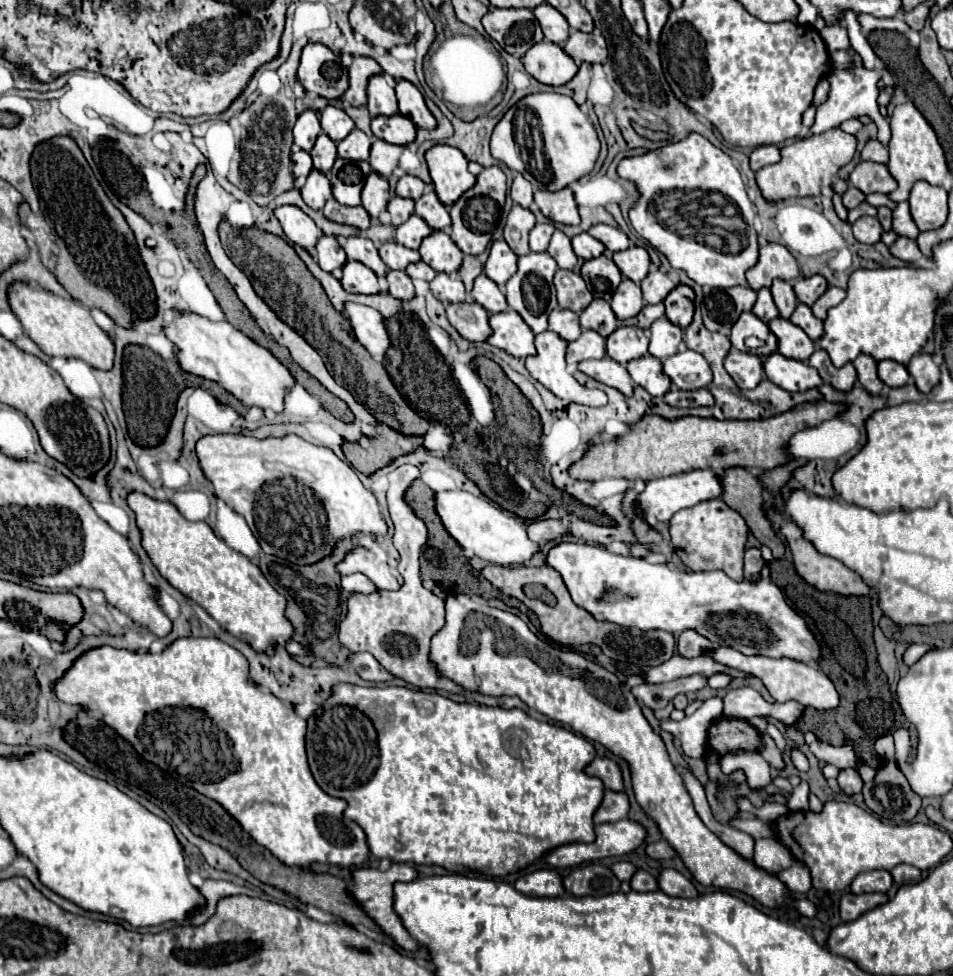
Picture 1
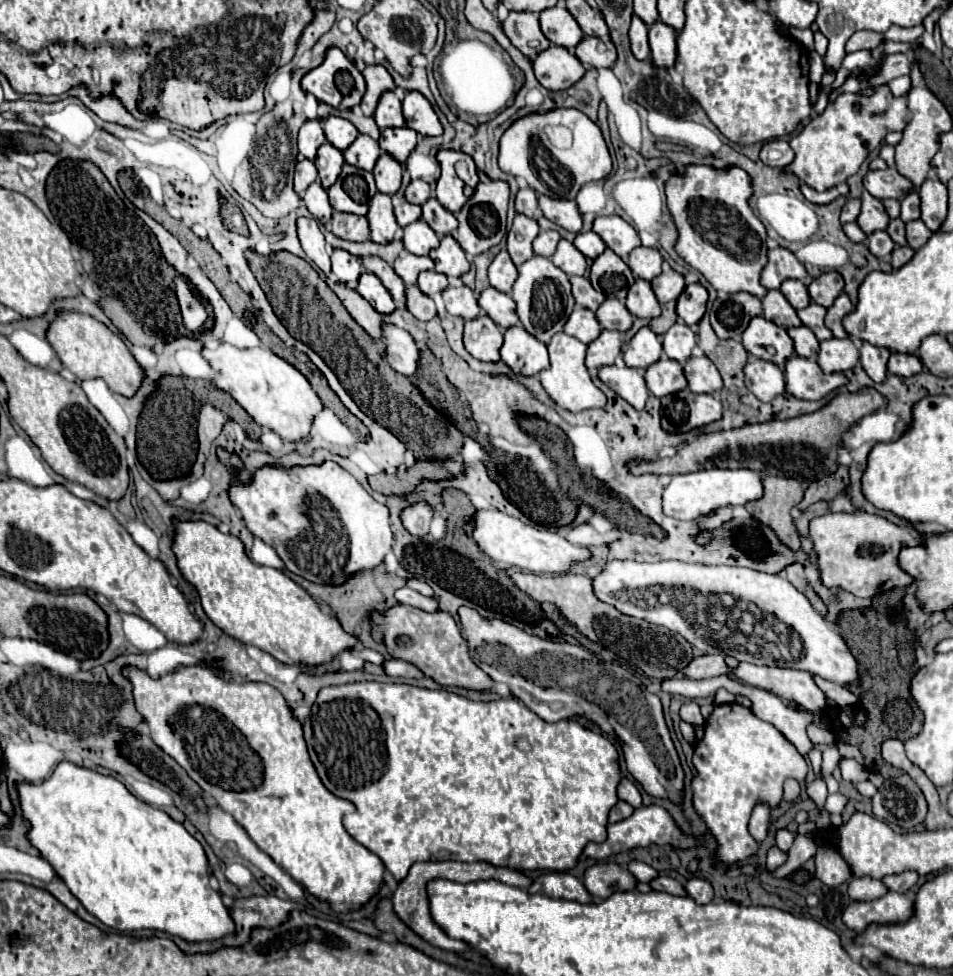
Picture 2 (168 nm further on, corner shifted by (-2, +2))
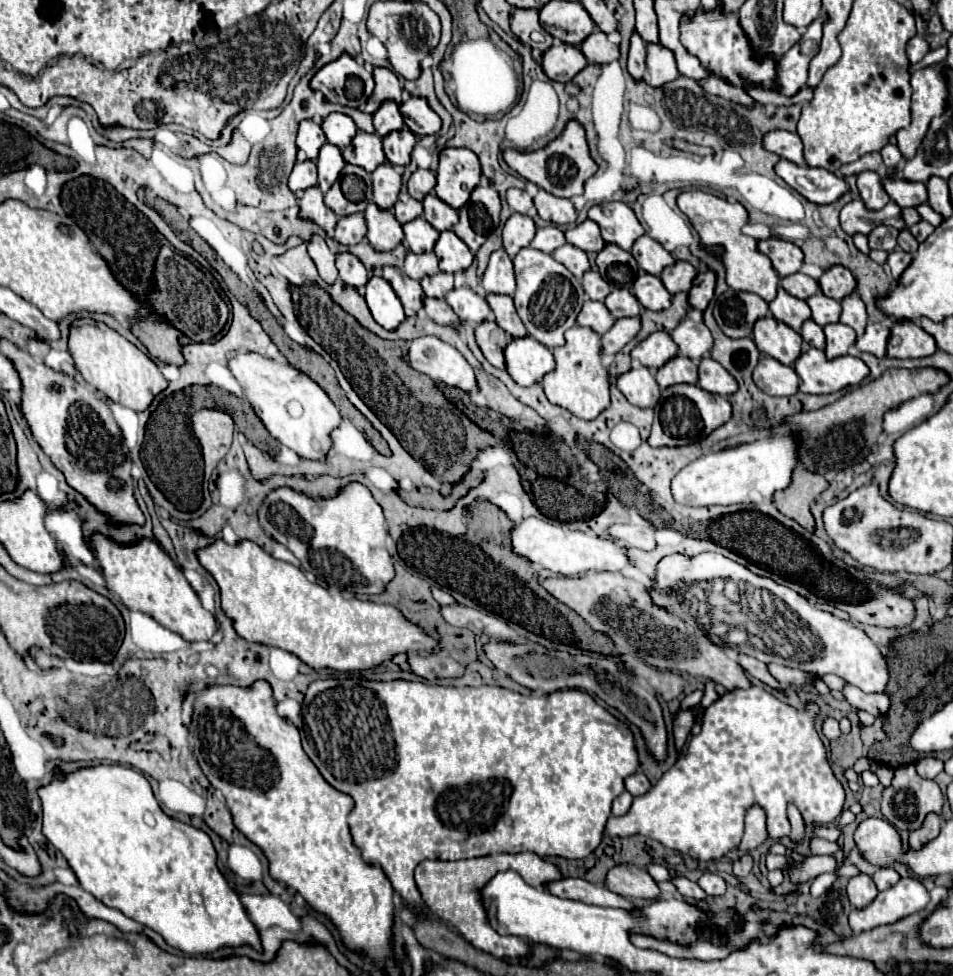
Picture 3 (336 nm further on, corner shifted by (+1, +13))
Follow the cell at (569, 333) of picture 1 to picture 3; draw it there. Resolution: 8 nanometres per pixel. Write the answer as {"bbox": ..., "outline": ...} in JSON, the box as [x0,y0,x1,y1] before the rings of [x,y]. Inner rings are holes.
{"bbox":[577,300,615,334],"outline":[[[587,300],[583,304],[583,310],[581,310],[579,318],[577,318],[577,324],[593,328],[597,334],[605,334],[615,324],[615,318],[613,318],[613,314],[607,310],[607,306],[603,302]]]}

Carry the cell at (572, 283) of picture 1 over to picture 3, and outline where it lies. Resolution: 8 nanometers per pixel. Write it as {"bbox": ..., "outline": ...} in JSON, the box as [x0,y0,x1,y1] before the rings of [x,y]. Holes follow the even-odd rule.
{"bbox":[581,270,609,300],"outline":[[[589,270],[585,276],[583,276],[583,280],[581,280],[581,284],[583,284],[583,288],[585,288],[585,292],[587,292],[587,296],[591,298],[591,300],[605,300],[607,296],[609,296],[609,284],[601,278],[601,274],[599,272],[595,272],[595,270]]]}

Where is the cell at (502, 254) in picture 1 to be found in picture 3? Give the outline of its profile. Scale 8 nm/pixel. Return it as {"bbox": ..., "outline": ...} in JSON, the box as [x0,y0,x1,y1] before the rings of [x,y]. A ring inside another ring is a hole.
{"bbox":[481,250,515,294],"outline":[[[497,250],[491,254],[489,266],[481,276],[481,286],[487,294],[515,294],[515,274],[513,262],[505,250]]]}

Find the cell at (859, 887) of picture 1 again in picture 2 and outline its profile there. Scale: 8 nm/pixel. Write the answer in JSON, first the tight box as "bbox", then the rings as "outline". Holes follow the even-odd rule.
{"bbox":[848,877,886,901],"outline":[[[862,877],[850,879],[850,887],[848,887],[848,895],[852,901],[874,901],[882,895],[886,895],[886,885],[880,879],[874,877]]]}

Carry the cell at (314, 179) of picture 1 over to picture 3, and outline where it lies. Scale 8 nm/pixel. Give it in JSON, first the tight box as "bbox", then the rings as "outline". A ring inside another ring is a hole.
{"bbox":[299,186,339,234],"outline":[[[317,186],[303,192],[303,196],[299,200],[299,216],[303,220],[315,222],[327,234],[333,234],[333,230],[337,226],[337,220],[339,220],[339,218],[335,218],[335,214],[331,214],[331,210],[327,210],[327,206],[323,202],[323,194]]]}

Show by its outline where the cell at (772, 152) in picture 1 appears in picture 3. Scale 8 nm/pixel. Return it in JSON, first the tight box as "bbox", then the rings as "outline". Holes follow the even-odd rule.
{"bbox":[763,130,807,166],"outline":[[[775,130],[775,132],[767,134],[767,138],[763,140],[763,146],[769,152],[779,154],[781,158],[787,158],[799,166],[807,166],[805,158],[803,158],[803,142],[797,134],[791,134],[785,130]]]}

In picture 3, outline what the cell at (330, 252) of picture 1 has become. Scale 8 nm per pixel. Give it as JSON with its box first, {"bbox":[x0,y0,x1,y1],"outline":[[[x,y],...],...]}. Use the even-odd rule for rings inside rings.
{"bbox":[337,252,369,288],"outline":[[[347,252],[339,254],[337,256],[337,270],[339,270],[339,278],[349,286],[363,288],[369,282],[367,268],[353,254],[347,254]]]}

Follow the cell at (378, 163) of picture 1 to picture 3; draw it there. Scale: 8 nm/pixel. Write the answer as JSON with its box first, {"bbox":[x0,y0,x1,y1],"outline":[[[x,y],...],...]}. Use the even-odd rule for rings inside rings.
{"bbox":[373,162,401,210],"outline":[[[389,162],[373,172],[373,202],[379,210],[391,210],[401,190],[401,172]]]}

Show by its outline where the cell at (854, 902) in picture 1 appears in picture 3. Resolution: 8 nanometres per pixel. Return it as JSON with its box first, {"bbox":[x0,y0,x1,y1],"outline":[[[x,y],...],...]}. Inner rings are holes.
{"bbox":[849,878,929,934],"outline":[[[899,878],[895,886],[879,892],[867,910],[853,910],[849,914],[849,926],[855,934],[861,934],[875,926],[893,924],[905,916],[911,916],[923,910],[929,902],[929,892],[917,878]]]}

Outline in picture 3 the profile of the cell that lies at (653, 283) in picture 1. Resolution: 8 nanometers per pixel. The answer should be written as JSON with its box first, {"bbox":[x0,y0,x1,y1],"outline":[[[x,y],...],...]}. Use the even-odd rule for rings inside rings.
{"bbox":[661,262,697,294],"outline":[[[675,262],[673,266],[667,266],[667,270],[663,270],[661,280],[671,294],[677,294],[677,292],[689,292],[695,276],[697,270],[689,262]]]}

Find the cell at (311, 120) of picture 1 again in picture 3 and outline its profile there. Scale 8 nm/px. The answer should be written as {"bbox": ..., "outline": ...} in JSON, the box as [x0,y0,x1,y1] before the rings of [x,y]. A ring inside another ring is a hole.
{"bbox":[297,120,325,160],"outline":[[[305,120],[299,126],[299,134],[297,134],[297,148],[305,152],[305,156],[309,160],[317,160],[319,156],[319,148],[325,144],[325,134],[321,130],[321,126],[317,126],[313,120]]]}

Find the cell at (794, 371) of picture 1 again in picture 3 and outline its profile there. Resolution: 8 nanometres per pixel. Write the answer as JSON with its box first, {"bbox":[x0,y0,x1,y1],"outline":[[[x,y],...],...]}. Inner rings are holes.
{"bbox":[795,348,869,394],"outline":[[[807,348],[797,360],[795,370],[801,378],[801,392],[831,394],[847,386],[857,386],[869,374],[867,364],[851,354],[827,360],[823,350]]]}

